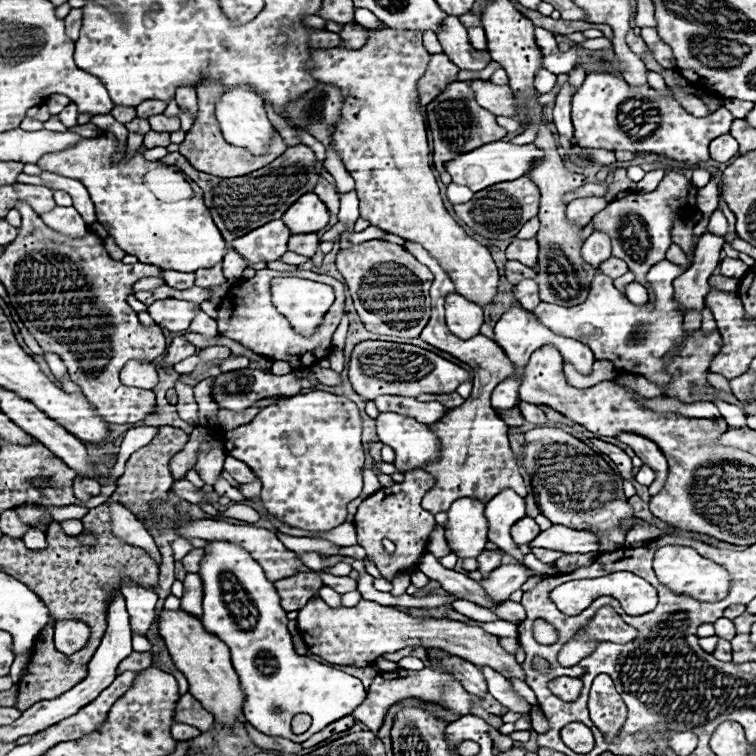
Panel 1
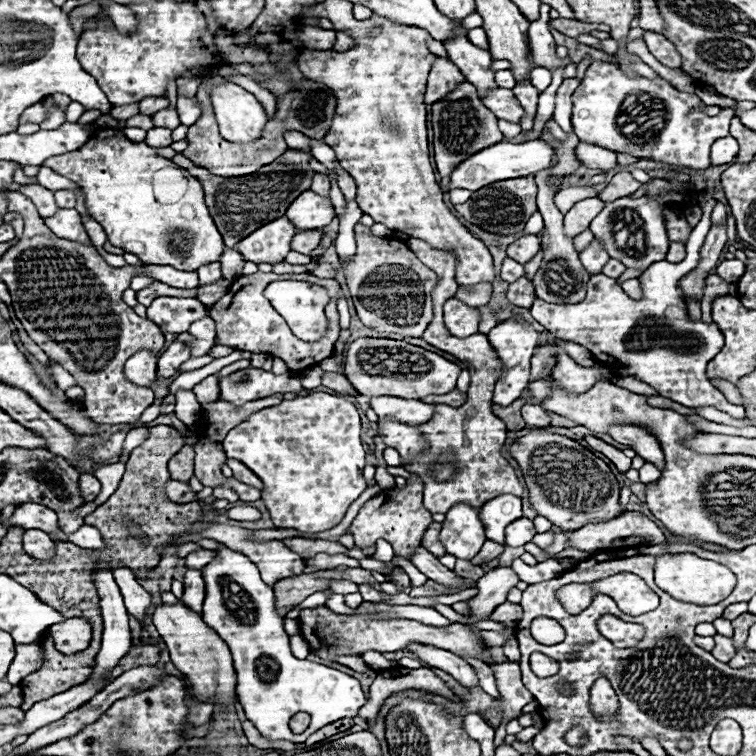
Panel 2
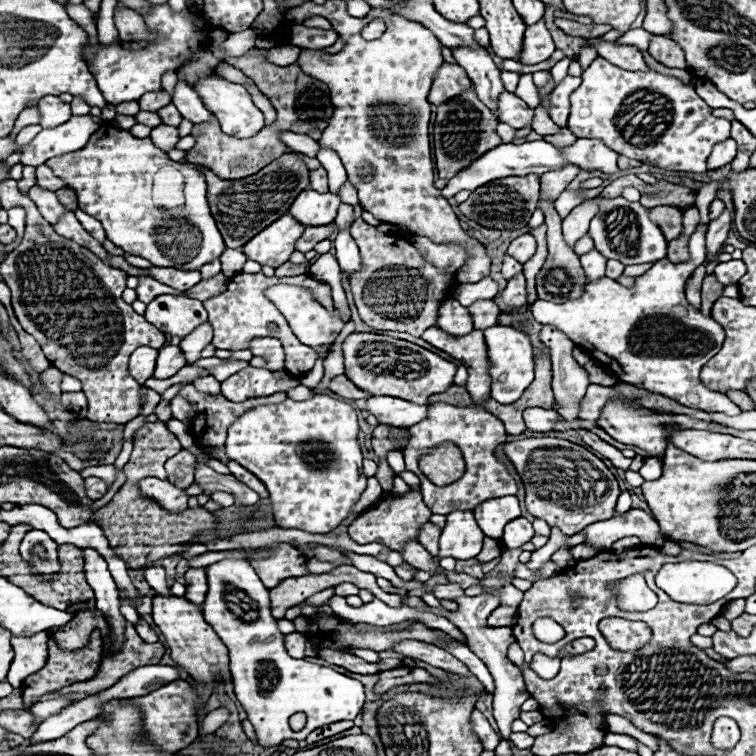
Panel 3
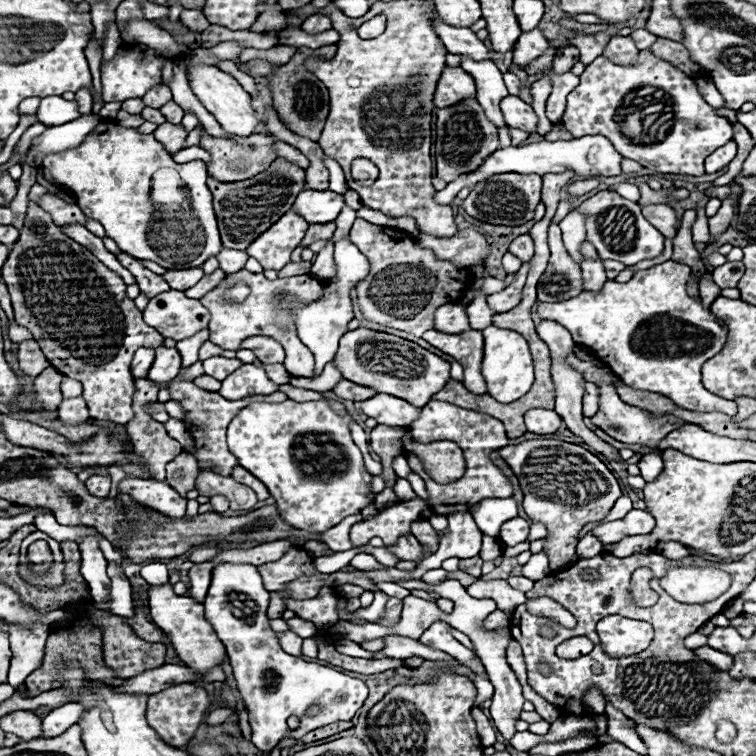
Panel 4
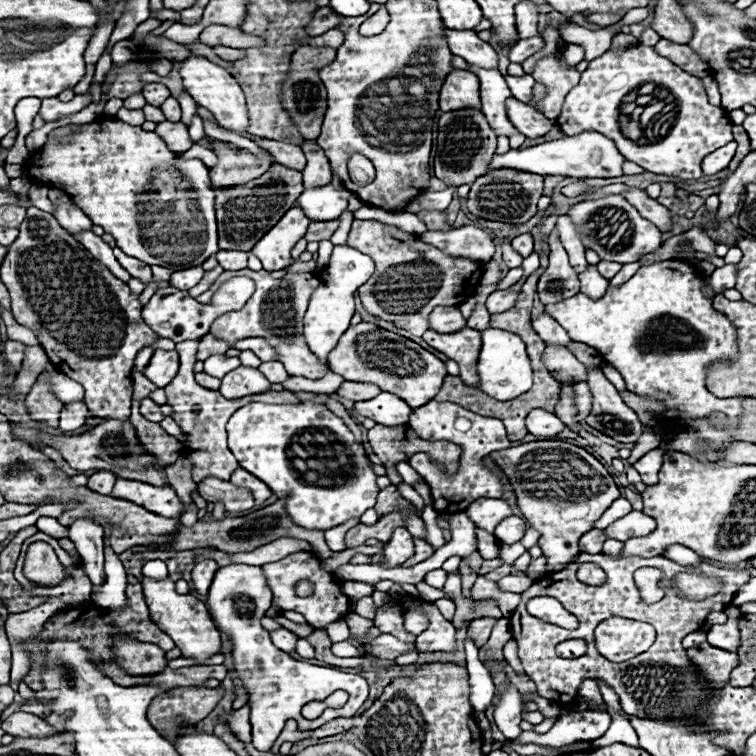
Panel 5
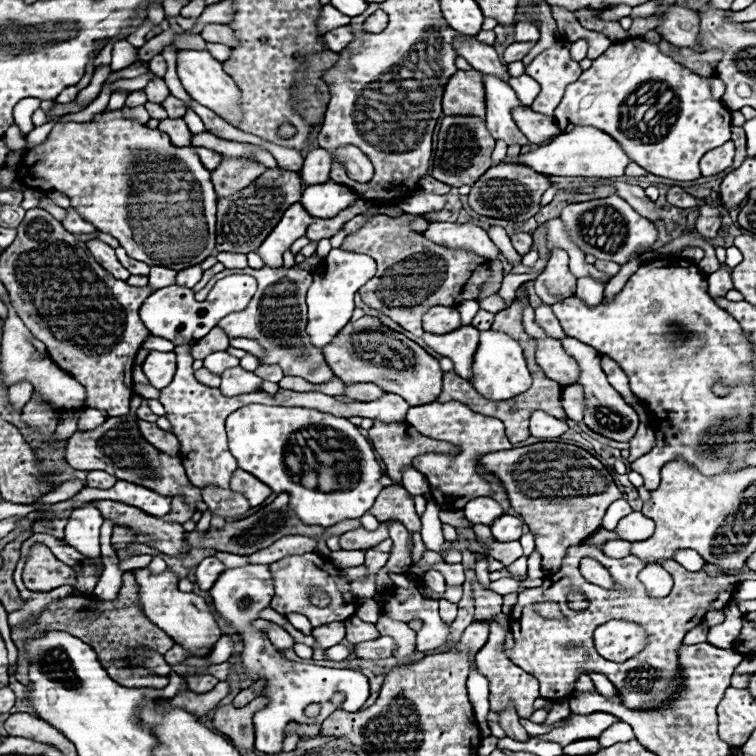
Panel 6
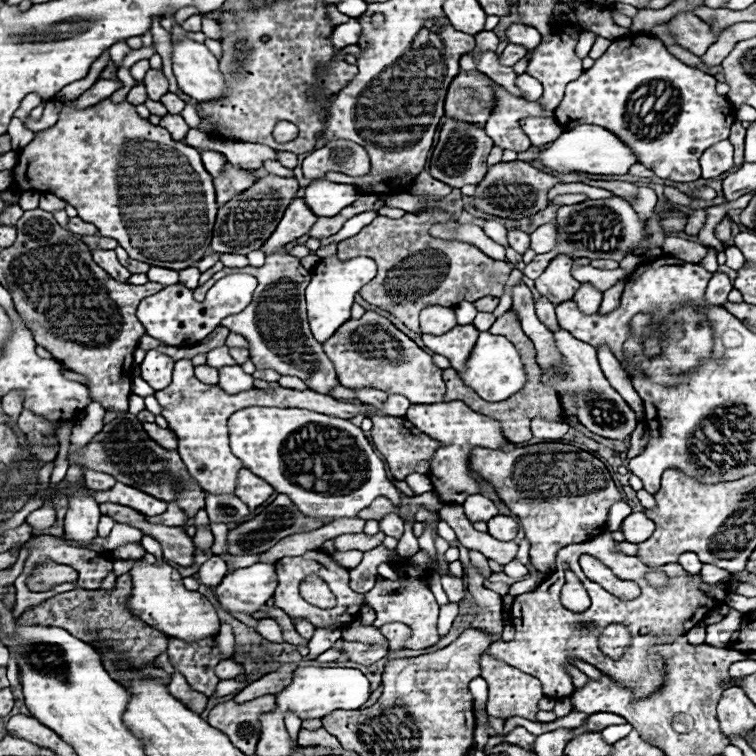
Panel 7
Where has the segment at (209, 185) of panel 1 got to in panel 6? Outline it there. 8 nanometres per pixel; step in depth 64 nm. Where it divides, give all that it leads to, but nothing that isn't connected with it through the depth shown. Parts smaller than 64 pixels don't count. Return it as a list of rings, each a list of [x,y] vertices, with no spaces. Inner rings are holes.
[[[272,168],[266,170],[258,180],[254,180],[248,188],[238,190],[232,196],[218,200],[218,224],[216,224],[216,250],[218,252],[254,252],[262,240],[272,232],[278,224],[286,208],[296,204],[302,196],[302,184],[298,172]]]

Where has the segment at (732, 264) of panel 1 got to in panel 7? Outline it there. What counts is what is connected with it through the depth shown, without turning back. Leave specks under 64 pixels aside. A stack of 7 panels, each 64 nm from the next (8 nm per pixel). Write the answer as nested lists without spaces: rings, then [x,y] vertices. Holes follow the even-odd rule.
[[[714,272],[714,276],[708,282],[708,288],[706,288],[706,302],[722,306],[722,300],[728,298],[730,290],[732,290],[732,282],[730,282],[728,274]]]

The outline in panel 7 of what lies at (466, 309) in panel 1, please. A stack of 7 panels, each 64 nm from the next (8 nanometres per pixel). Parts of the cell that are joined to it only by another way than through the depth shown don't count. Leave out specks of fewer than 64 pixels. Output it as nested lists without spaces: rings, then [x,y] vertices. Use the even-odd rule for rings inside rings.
[[[428,306],[428,308],[424,308],[420,312],[420,328],[422,328],[422,334],[446,334],[454,326],[458,326],[454,308]]]

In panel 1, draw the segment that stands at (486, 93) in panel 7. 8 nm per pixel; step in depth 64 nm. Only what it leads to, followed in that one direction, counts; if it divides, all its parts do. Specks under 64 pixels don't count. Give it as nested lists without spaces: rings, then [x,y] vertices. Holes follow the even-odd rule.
[[[432,54],[426,72],[418,80],[418,104],[430,104],[430,100],[434,100],[434,96],[438,96],[446,84],[456,80],[456,74],[458,66],[454,66],[446,54]]]

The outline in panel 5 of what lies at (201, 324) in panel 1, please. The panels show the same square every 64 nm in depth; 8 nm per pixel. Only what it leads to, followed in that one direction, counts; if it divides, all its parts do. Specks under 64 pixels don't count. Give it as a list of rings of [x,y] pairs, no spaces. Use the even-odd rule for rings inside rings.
[[[184,340],[184,342],[178,342],[176,344],[176,350],[180,354],[180,370],[178,370],[178,376],[164,388],[166,390],[166,396],[168,396],[168,404],[174,408],[174,420],[180,424],[182,432],[184,432],[185,442],[184,451],[185,455],[192,460],[192,478],[194,482],[202,480],[204,476],[216,476],[220,480],[230,480],[232,472],[238,468],[238,460],[234,458],[234,454],[228,450],[226,446],[226,424],[230,420],[230,416],[250,404],[250,402],[268,402],[268,404],[298,404],[300,400],[292,396],[292,392],[262,392],[262,394],[252,394],[252,396],[244,396],[244,398],[238,398],[238,400],[228,400],[224,398],[220,392],[216,390],[208,390],[208,388],[202,388],[194,382],[193,367],[197,361],[196,346],[198,346],[200,340]],[[191,452],[196,452],[196,458],[191,457]]]

